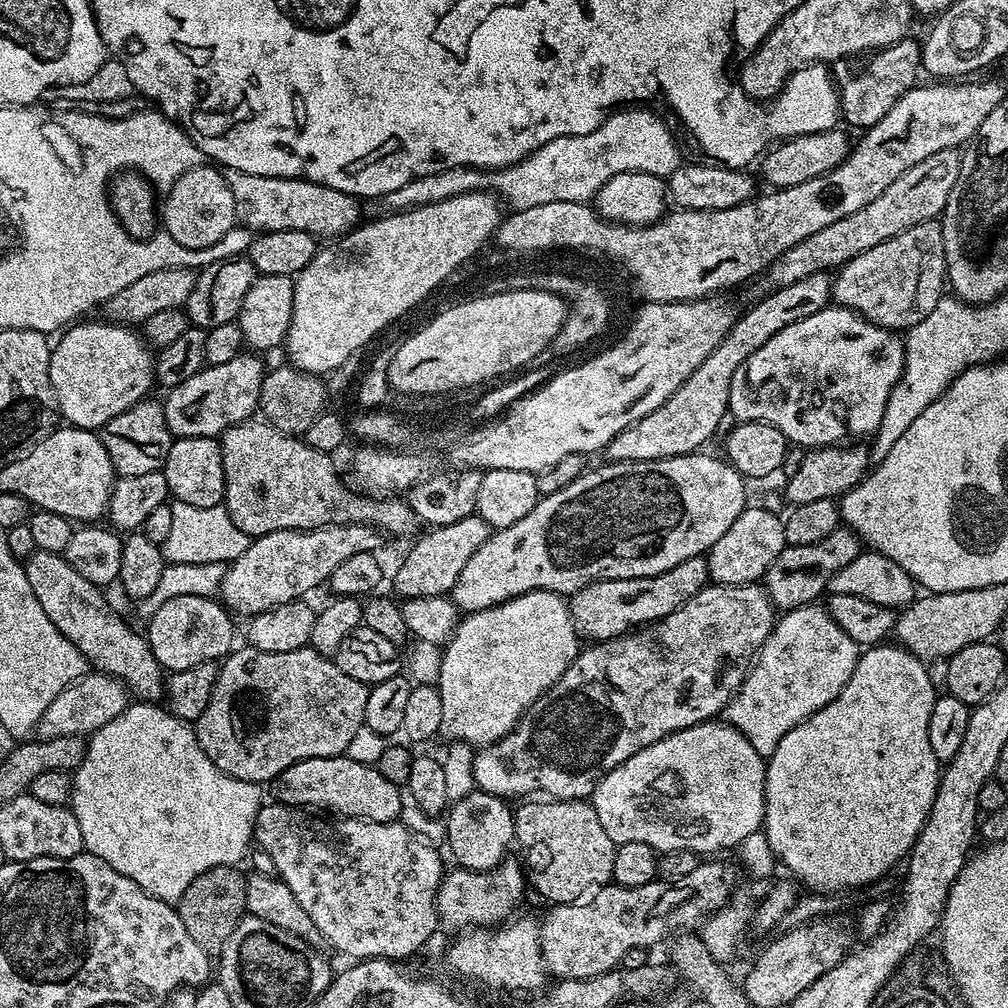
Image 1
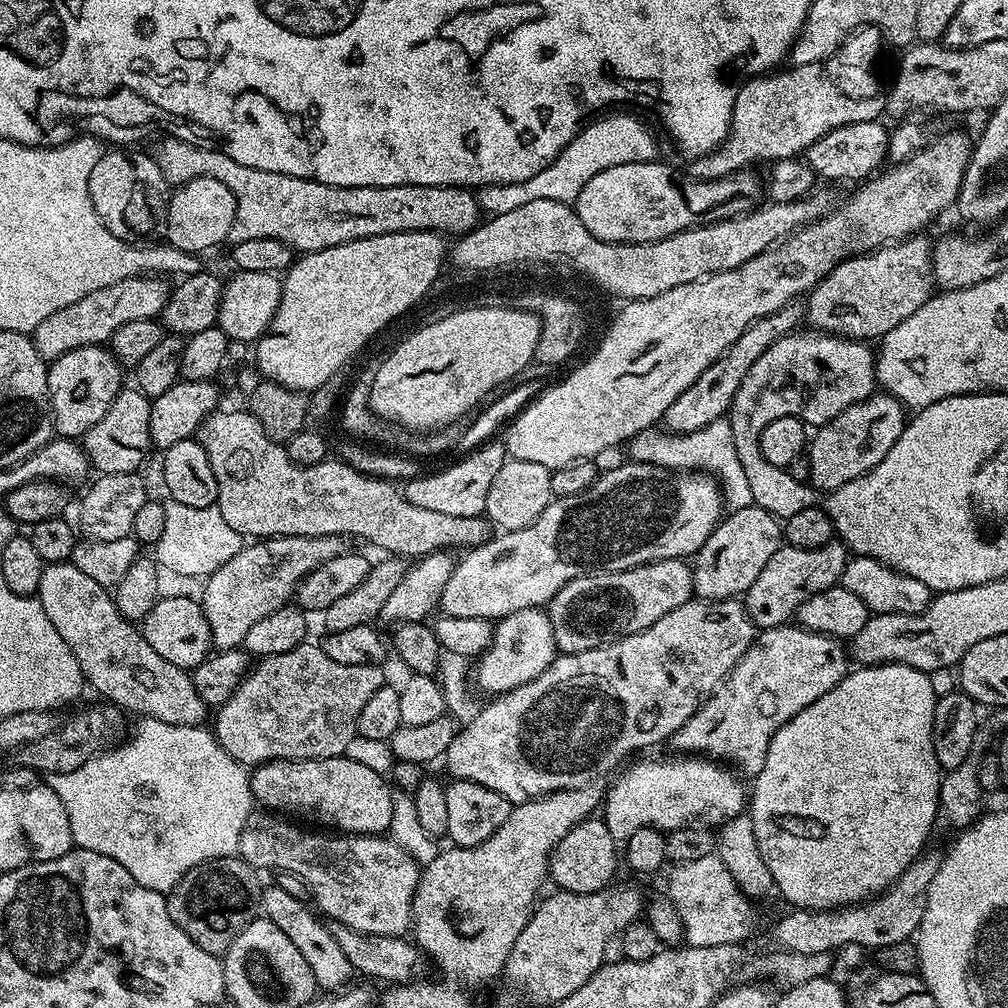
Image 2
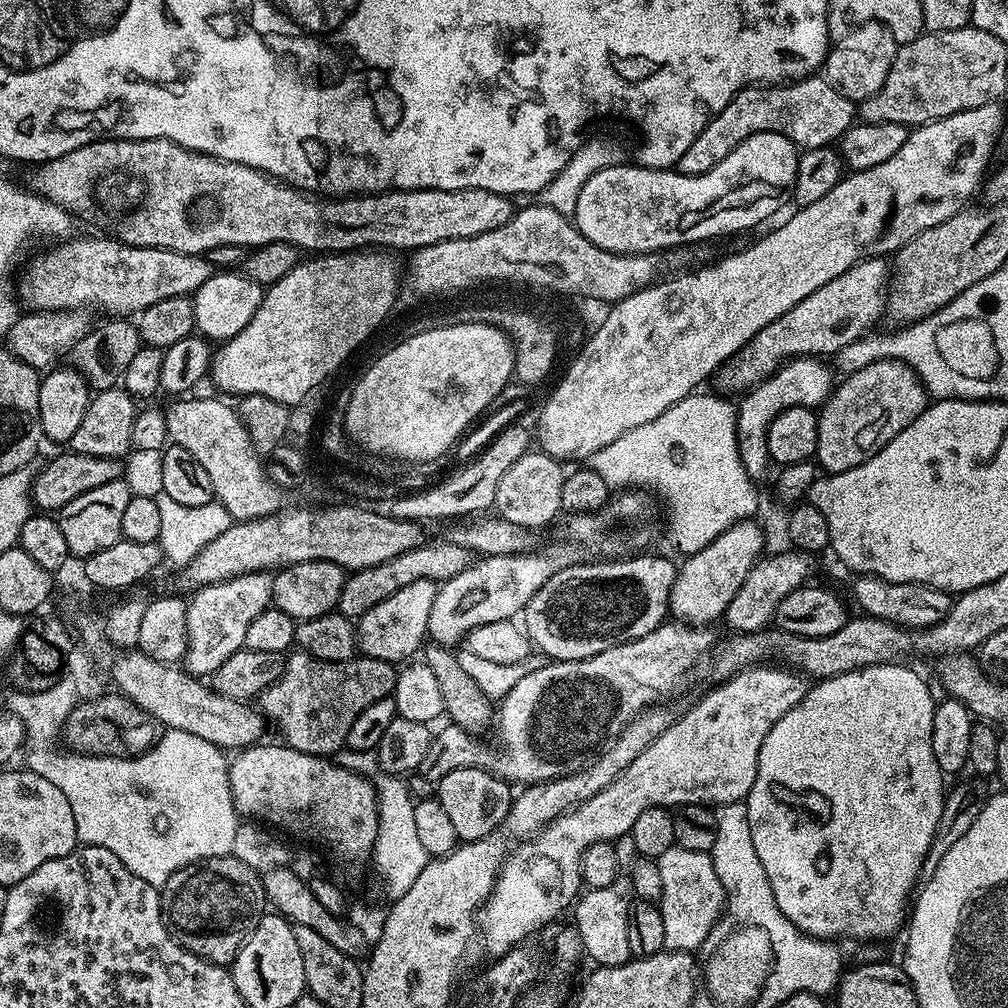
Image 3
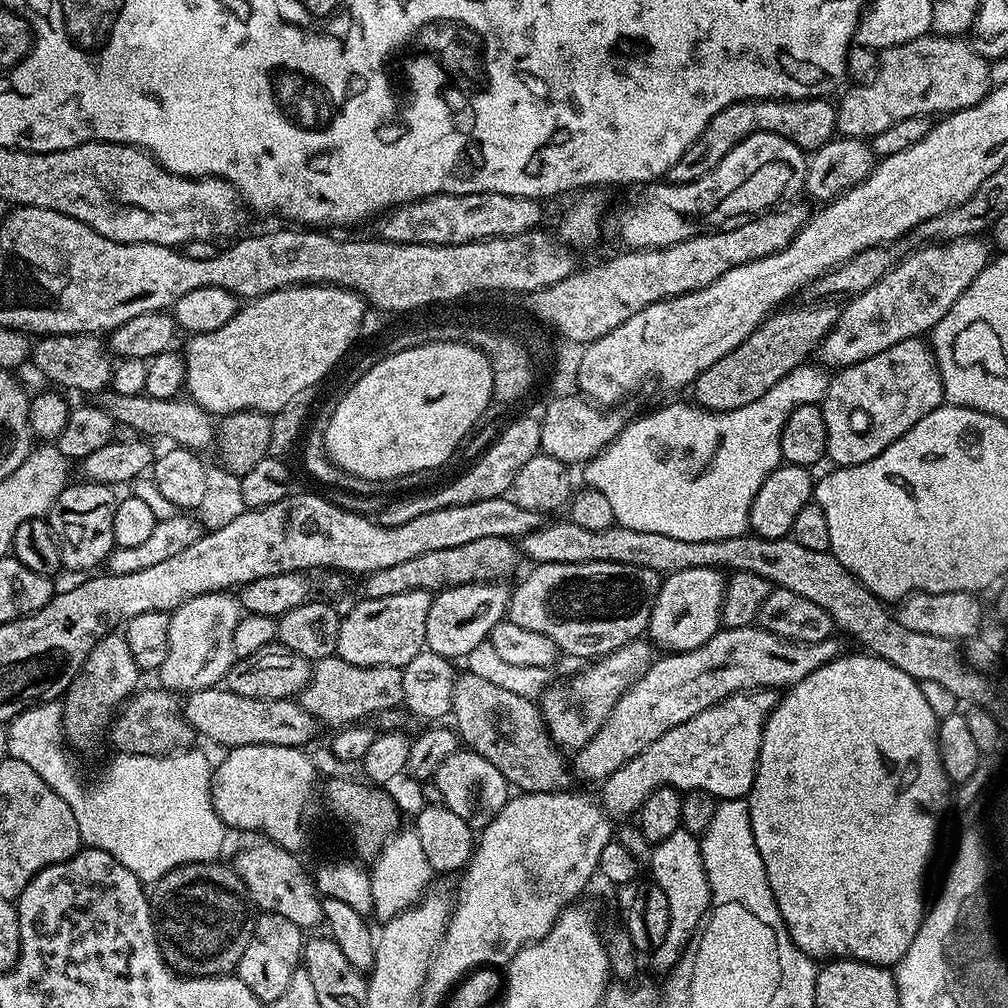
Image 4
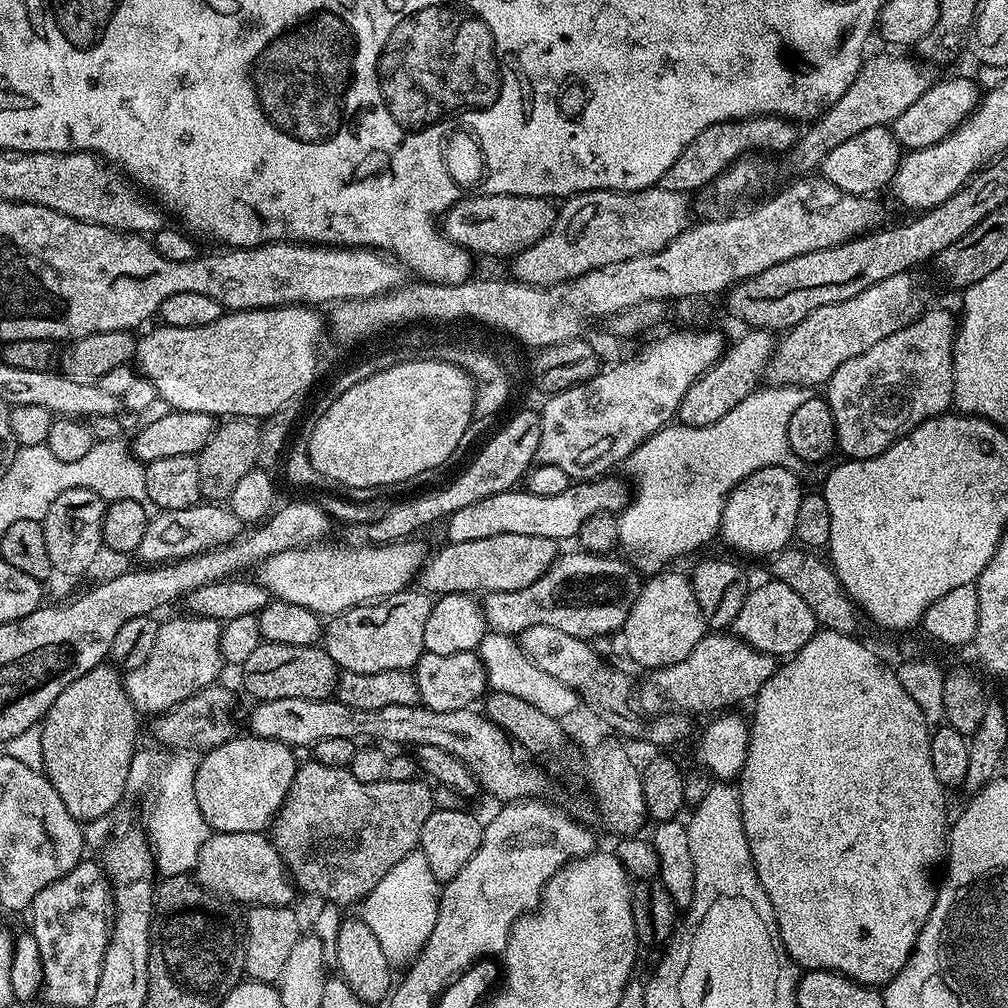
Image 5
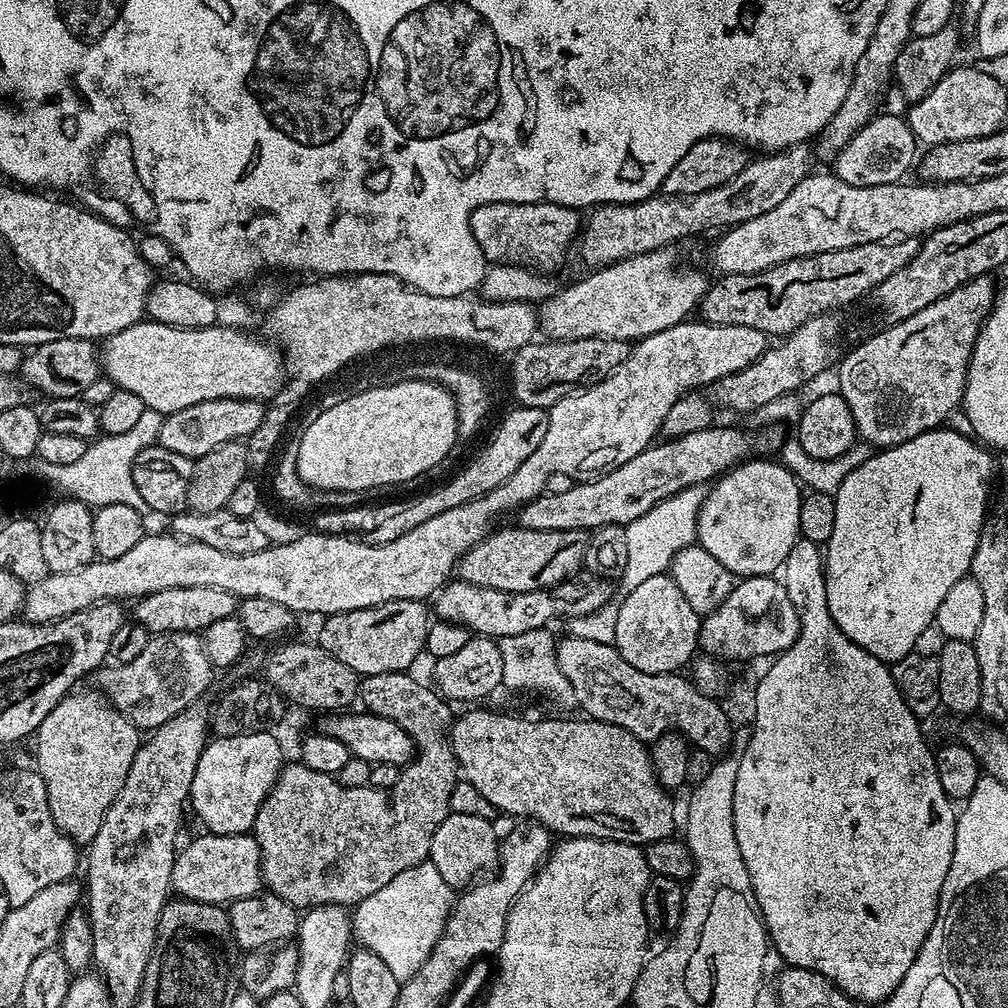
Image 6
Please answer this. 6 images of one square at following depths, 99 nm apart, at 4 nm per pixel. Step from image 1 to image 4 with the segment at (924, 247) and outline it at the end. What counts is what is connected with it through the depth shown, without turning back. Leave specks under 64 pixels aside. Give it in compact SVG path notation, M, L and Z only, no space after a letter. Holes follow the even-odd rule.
M820 302L815 306L808 306L812 308L785 307L783 310L773 312L771 316L764 319L763 324L753 330L750 338L746 338L734 350L730 350L730 354L718 358L718 362L714 362L714 366L702 370L702 374L696 379L695 384L691 385L690 393L692 392L693 396L691 399L708 412L729 412L738 410L738 406L750 406L750 402L758 402L758 398L762 398L762 394L766 394L766 390L770 390L770 386L782 382L782 378L786 378L786 374L790 374L790 370L805 363L811 357L808 355L811 352L813 355L819 349L820 343L824 341L828 331L836 324L838 308L837 305L832 304L835 303Z

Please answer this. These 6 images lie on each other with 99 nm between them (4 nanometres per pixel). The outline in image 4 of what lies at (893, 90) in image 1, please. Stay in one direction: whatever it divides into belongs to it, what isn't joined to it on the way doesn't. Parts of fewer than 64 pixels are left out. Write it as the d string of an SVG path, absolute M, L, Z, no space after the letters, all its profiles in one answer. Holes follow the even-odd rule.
M828 98L815 100L743 100L726 106L702 130L702 134L688 147L686 154L670 166L666 177L669 184L685 184L702 178L726 158L726 154L738 142L742 142L755 132L769 132L778 134L782 138L790 138L800 148L815 150L822 147L837 135L836 104Z

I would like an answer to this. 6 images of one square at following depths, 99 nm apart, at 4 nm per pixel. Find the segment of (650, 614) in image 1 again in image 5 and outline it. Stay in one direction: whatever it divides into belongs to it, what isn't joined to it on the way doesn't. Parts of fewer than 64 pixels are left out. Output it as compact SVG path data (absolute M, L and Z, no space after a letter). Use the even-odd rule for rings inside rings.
M575 550L561 555L530 586L522 590L510 590L509 592L489 592L483 597L482 607L484 610L485 625L493 632L500 632L511 638L519 637L530 626L554 626L558 630L566 630L579 640L595 641L601 637L611 637L612 632L619 633L624 627L626 618L636 601L636 595L640 593L641 577L637 569L631 563L624 560L611 560L613 557L608 554L593 554L583 550Z

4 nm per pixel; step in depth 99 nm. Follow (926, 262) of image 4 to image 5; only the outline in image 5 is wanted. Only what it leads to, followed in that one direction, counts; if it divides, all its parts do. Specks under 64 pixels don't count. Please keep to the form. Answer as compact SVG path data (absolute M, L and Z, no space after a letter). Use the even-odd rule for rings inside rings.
M912 272L894 274L894 278L885 278L870 286L870 290L862 290L862 294L846 298L846 302L818 306L818 310L806 314L802 322L783 333L784 341L779 341L768 363L767 383L827 385L842 362L850 362L850 358L866 354L866 350L870 350L870 346L878 346L882 338L890 338L890 334L910 326L926 308L924 296L914 277Z

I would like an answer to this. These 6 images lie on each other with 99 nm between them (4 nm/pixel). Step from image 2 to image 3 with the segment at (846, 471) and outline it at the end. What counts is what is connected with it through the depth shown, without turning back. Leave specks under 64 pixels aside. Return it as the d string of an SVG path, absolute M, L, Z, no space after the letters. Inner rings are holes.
M885 358L870 362L870 366L849 372L841 380L844 381L833 387L816 417L818 446L814 460L828 474L862 466L862 462L874 458L878 450L902 434L930 403L928 391L916 371L901 360Z

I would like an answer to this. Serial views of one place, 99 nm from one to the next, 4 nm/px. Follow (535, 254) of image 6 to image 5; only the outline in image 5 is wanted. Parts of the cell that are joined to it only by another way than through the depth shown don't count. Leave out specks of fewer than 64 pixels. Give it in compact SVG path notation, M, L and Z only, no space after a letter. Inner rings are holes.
M494 194L493 196L474 196L467 195L464 199L460 200L456 204L453 204L447 212L443 213L442 216L442 232L445 237L451 243L457 244L460 248L465 248L469 254L475 254L477 257L480 256L506 256L506 258L512 258L516 255L517 252L526 250L530 246L534 246L538 241L544 237L548 231L552 229L552 223L556 221L557 209L552 208L553 201L551 199L545 198L543 196L507 196L506 194Z

